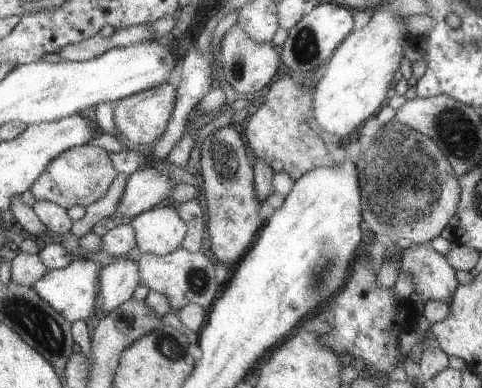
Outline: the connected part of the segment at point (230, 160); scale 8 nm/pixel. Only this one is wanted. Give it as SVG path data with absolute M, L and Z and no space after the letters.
M232 124L210 132L200 142L200 174L208 206L208 250L218 258L218 262L224 262L232 270L250 250L264 224L258 216L262 202L256 198L256 182L252 182L252 176L256 174L252 174L246 146Z

